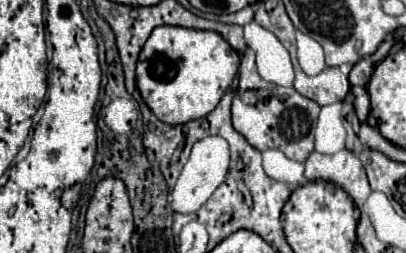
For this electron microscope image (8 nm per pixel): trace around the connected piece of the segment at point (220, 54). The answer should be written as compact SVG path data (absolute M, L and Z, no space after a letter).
M177 25L155 27L137 59L137 89L157 119L181 125L211 113L239 69L239 53L215 31Z

